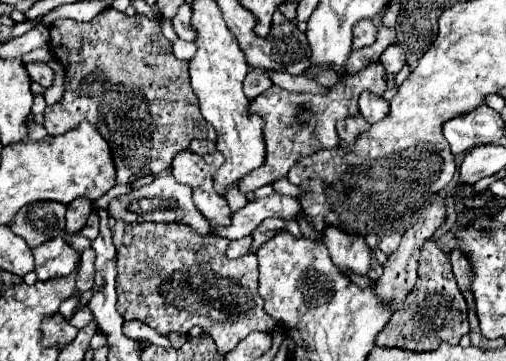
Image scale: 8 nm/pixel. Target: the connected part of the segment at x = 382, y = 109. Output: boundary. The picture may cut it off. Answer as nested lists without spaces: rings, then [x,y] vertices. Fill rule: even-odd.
[[[363,94],[359,98],[359,110],[361,110],[361,116],[369,124],[377,124],[379,120],[383,120],[387,116],[389,102],[385,98],[379,98],[379,96],[373,96],[373,94]]]

